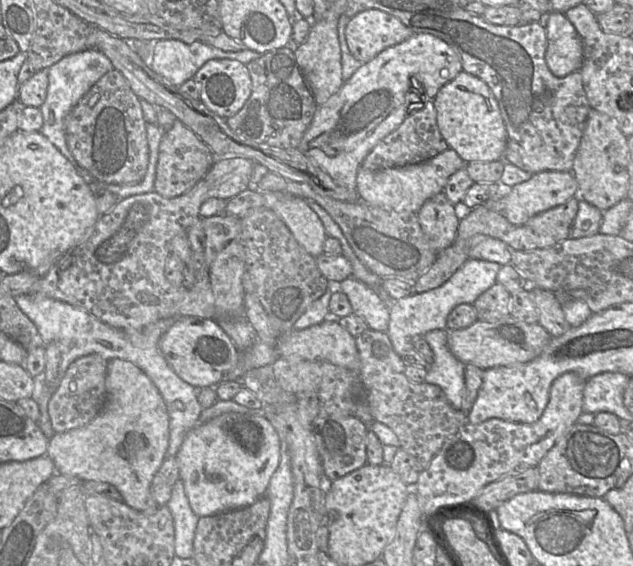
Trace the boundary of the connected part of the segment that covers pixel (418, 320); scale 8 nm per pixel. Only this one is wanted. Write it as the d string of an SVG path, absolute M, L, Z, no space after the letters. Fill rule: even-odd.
M468 259L442 286L424 293L413 293L391 302L387 335L395 352L404 359L404 356L414 349L413 339L416 336L424 336L433 330L446 329L448 314L461 304L473 304L481 294L497 282L501 267L495 262Z

